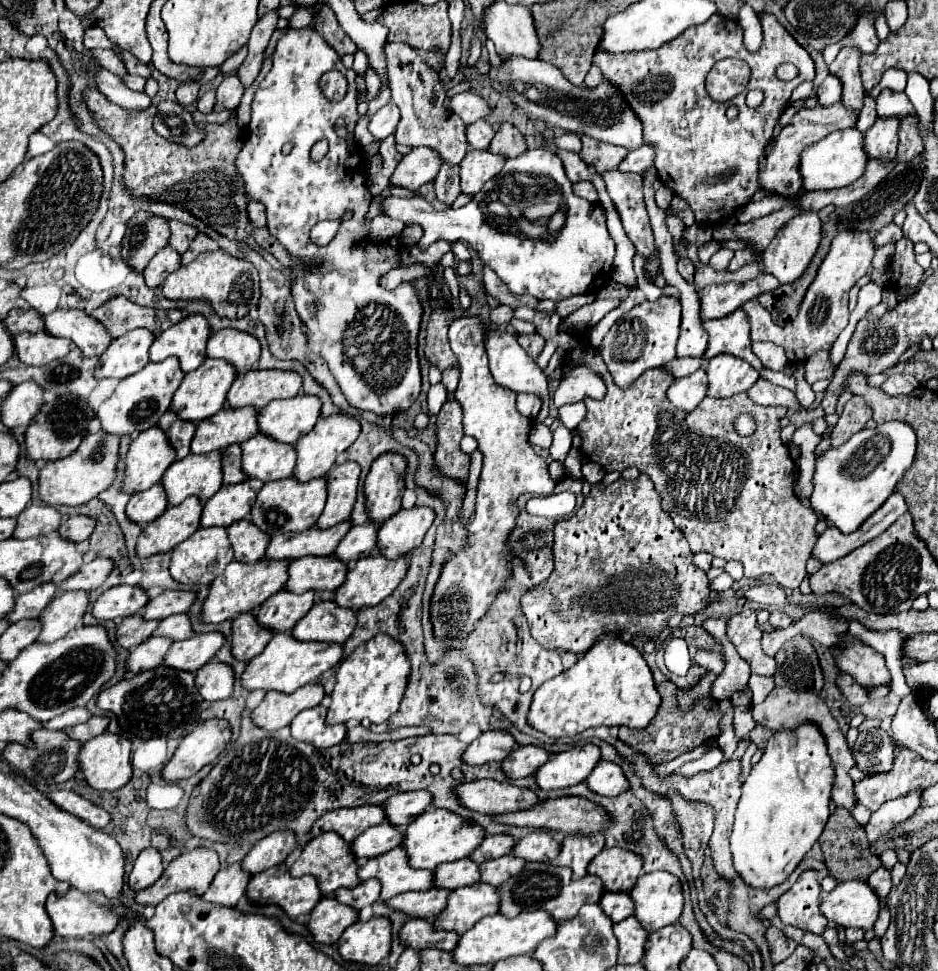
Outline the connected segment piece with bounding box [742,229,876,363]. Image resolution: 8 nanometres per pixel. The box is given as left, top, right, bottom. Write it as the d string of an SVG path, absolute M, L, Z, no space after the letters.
M854 229L840 231L832 239L830 253L822 261L818 275L814 279L814 285L810 285L810 289L806 291L798 317L790 325L782 327L774 323L769 312L758 303L758 299L752 299L742 307L750 317L752 341L772 341L784 347L792 363L808 359L818 349L830 349L830 345L836 341L840 331L848 325L848 291L856 285L860 277L870 273L874 253L876 253L876 247L870 233L862 233Z

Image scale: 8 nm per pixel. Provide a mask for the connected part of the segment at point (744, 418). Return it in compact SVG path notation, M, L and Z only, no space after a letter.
M742 413L738 419L736 419L736 431L742 435L742 433L752 433L754 431L754 419L748 415L748 413Z

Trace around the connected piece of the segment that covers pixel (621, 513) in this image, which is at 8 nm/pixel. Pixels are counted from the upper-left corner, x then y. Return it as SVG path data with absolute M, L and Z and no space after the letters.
M640 475L636 481L618 479L610 485L594 483L576 515L556 523L552 555L554 571L550 577L528 589L520 599L532 637L544 649L586 653L596 637L606 631L642 633L652 639L666 629L672 615L694 615L710 605L710 579L706 571L692 563L694 553L684 533L662 509L662 497L658 497L654 483L646 475Z

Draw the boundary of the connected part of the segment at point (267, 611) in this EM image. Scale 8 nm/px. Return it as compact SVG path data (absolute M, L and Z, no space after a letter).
M280 589L262 605L256 619L260 625L276 633L284 633L284 631L290 631L312 605L314 605L314 593L298 595L298 593L286 593L284 589Z

